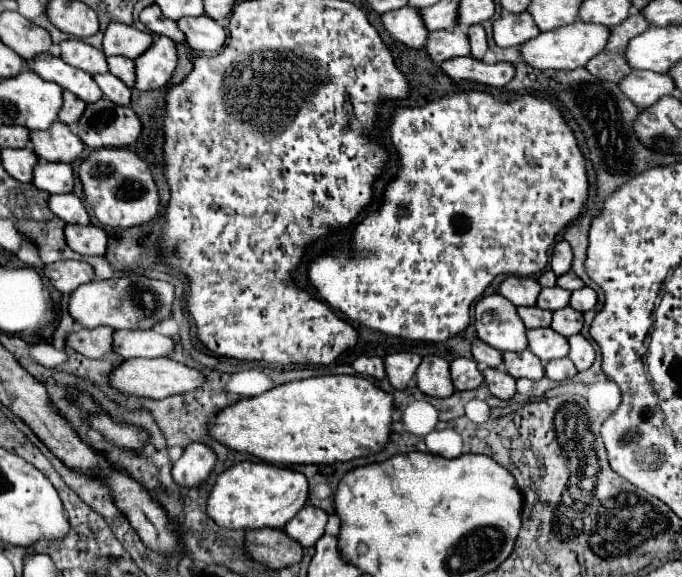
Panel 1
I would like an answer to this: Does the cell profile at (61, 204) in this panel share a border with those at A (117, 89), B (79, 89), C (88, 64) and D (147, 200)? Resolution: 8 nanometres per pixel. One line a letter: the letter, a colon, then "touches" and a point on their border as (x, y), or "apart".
A: apart
B: apart
C: apart
D: touches (85, 206)

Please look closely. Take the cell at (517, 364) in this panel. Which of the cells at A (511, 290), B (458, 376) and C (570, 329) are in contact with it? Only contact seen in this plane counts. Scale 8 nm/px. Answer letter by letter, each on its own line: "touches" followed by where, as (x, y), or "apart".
A: apart
B: apart
C: apart

